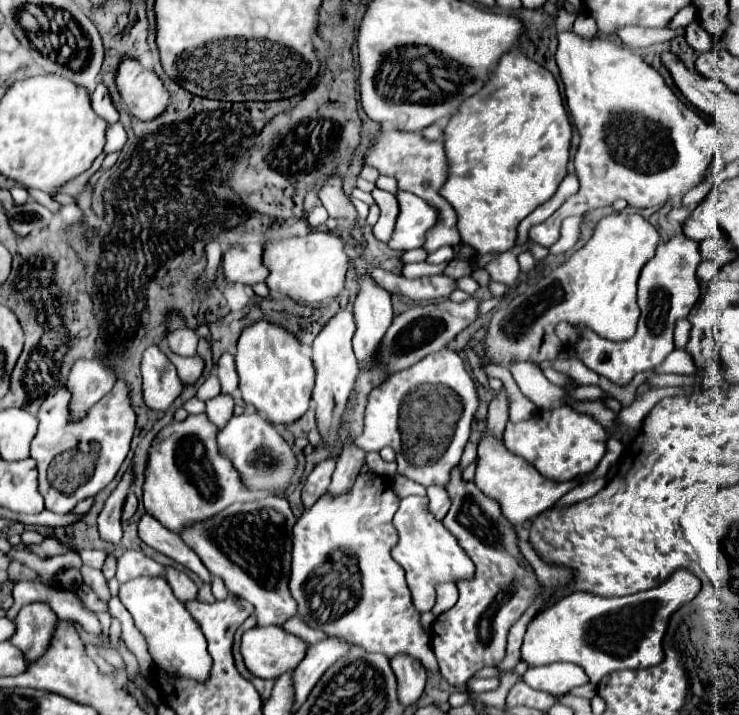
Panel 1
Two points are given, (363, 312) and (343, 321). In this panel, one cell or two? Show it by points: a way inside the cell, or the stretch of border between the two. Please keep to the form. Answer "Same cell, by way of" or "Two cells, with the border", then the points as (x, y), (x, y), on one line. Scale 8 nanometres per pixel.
Two cells, with the border (352, 313), (356, 325), (356, 331), (354, 332), (354, 337), (352, 338), (352, 346), (354, 349), (355, 357), (357, 358), (359, 364), (360, 372)

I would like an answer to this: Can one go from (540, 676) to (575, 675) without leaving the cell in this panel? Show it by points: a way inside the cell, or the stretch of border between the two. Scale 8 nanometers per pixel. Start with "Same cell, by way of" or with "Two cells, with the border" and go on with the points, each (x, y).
Same cell, by way of (558, 673)

